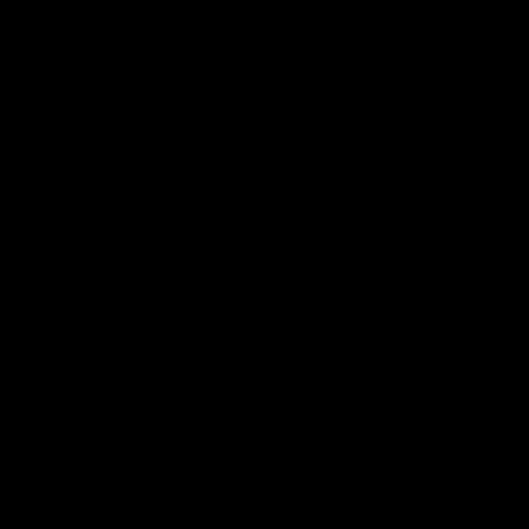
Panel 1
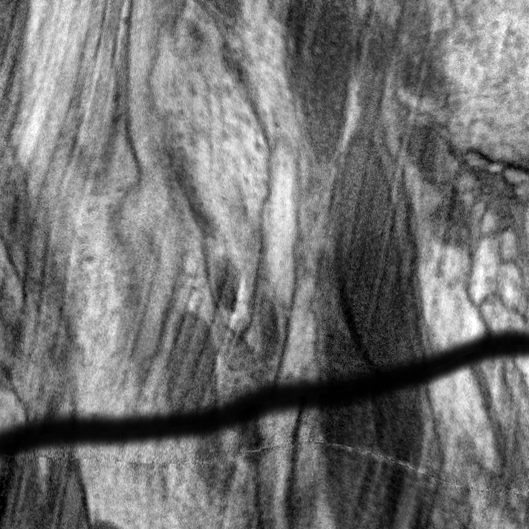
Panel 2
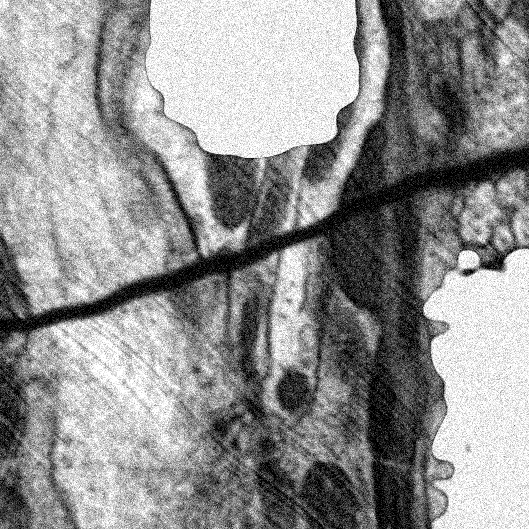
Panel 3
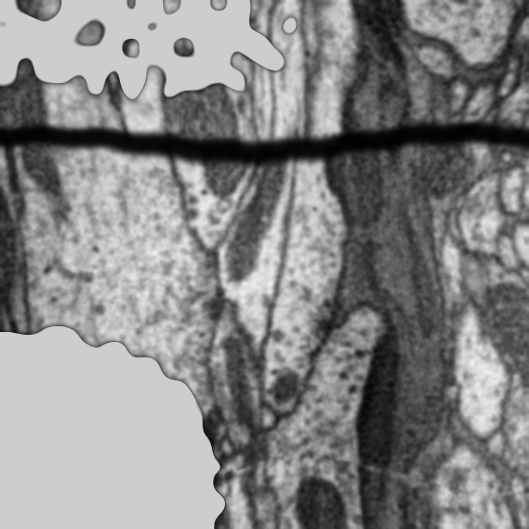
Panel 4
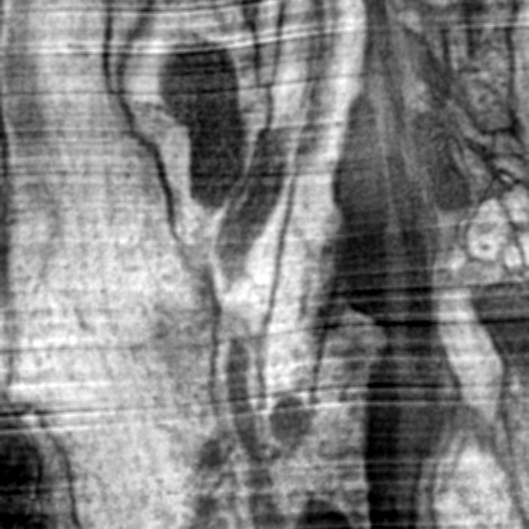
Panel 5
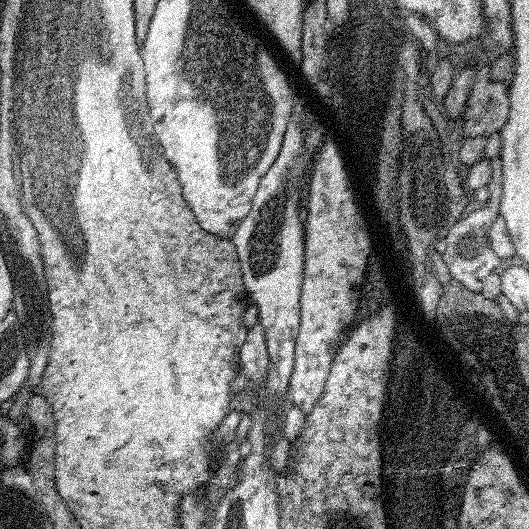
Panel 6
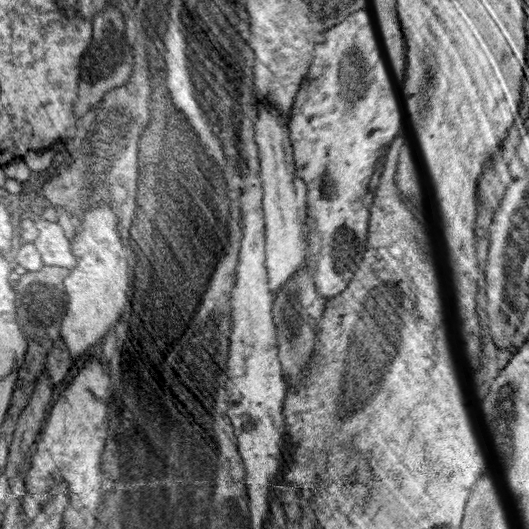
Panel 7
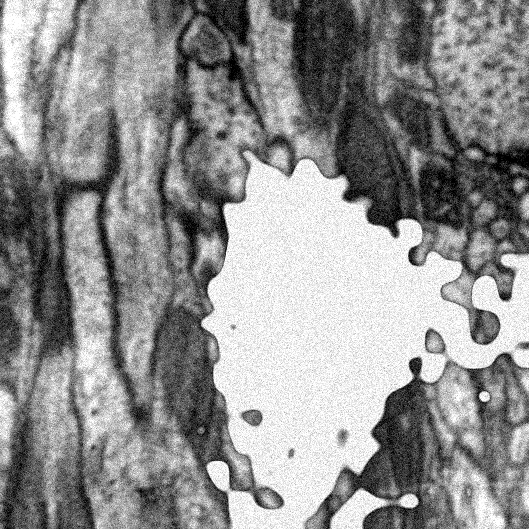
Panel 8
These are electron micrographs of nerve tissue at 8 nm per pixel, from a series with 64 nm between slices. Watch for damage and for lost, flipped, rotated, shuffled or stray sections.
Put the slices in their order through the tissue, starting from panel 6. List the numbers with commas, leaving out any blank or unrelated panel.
6, 4, 5, 3, 7, 2, 8

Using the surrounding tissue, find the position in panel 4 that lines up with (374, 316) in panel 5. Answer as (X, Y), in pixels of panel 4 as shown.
(381, 313)

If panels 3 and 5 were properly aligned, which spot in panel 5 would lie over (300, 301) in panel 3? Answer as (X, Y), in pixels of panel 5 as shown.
(297, 318)

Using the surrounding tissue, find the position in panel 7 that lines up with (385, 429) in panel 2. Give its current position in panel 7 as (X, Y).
(158, 458)

